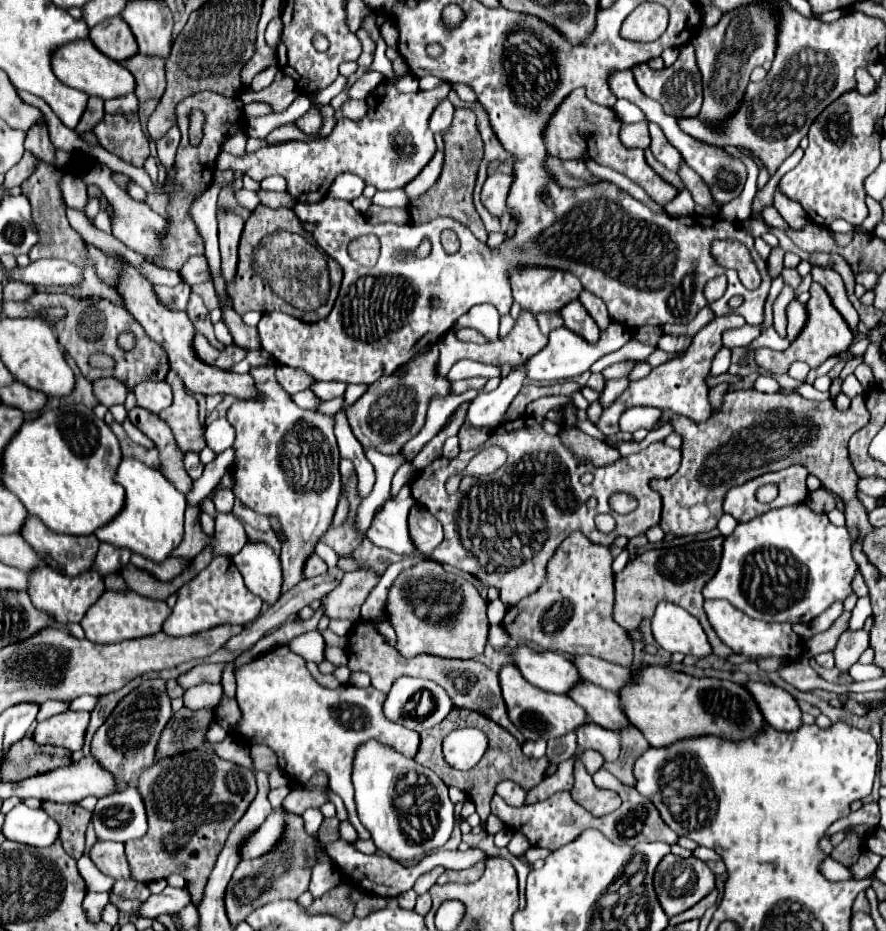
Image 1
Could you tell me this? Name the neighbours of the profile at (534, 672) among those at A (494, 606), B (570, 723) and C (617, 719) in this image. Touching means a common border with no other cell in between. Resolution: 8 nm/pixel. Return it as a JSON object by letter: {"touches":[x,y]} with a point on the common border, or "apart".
{"A":"apart","B":{"touches":[535,685]},"C":{"touches":[575,687]}}

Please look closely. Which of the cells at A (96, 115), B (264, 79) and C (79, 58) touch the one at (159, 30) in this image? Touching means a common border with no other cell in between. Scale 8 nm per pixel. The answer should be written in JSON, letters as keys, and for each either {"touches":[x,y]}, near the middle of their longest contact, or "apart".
{"A":"apart","B":"apart","C":"apart"}

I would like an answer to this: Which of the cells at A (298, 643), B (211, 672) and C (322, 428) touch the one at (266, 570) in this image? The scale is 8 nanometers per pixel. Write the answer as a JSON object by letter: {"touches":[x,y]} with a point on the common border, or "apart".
{"A":"apart","B":"apart","C":{"touches":[282,572]}}

